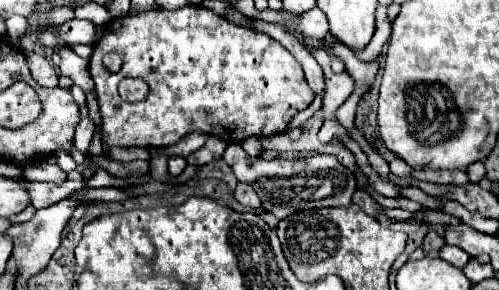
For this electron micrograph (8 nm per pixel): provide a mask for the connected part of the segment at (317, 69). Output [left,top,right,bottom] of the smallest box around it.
[255,21,327,97]

